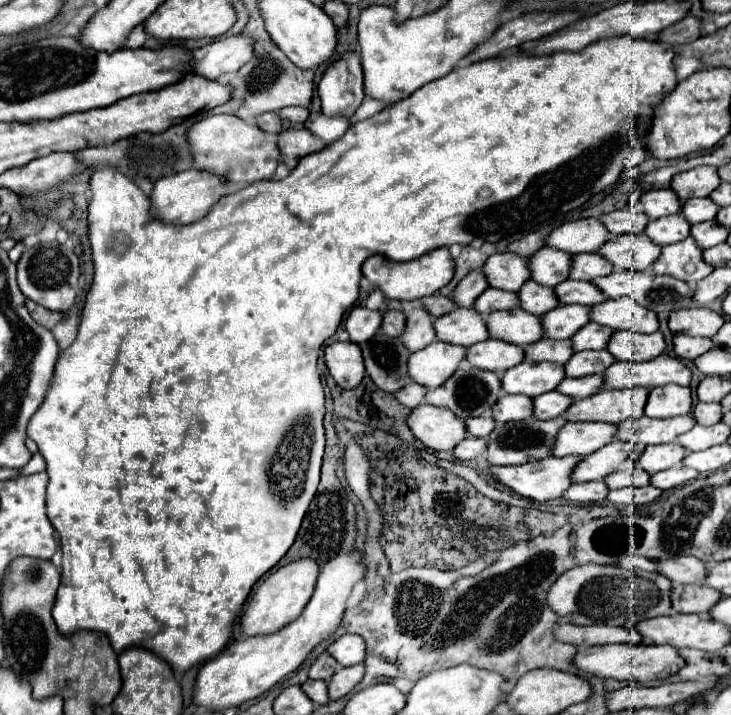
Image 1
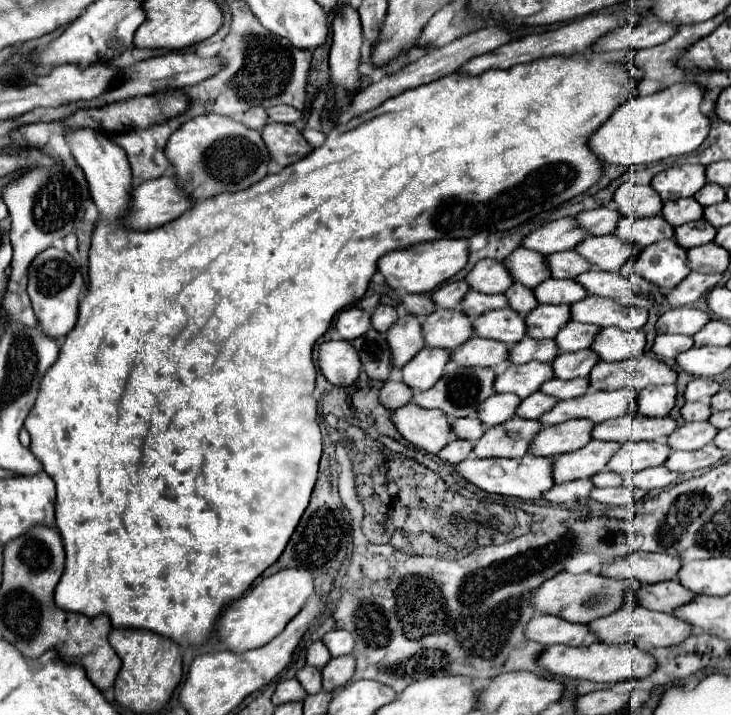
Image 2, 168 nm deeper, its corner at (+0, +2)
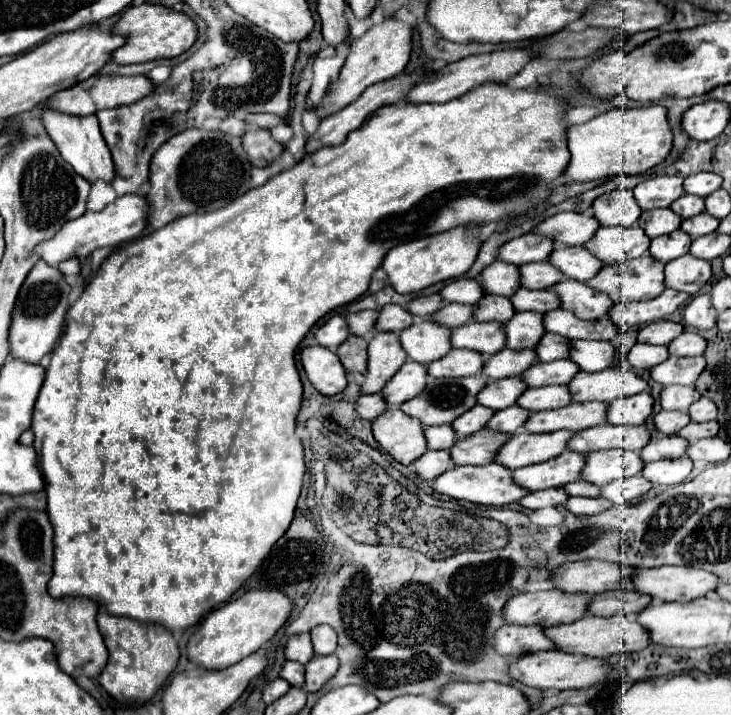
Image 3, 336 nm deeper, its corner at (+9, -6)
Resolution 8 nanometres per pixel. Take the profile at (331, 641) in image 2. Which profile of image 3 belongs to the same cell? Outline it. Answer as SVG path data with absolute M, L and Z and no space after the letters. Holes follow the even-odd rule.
M316 625L310 629L316 655L330 655L336 651L336 631L330 625Z

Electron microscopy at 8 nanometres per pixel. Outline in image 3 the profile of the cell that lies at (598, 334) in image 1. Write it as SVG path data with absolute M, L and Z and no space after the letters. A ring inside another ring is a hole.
M544 333L542 339L538 341L538 345L534 347L538 361L556 361L556 359L566 359L568 357L568 349L570 349L570 341L554 335L554 333Z

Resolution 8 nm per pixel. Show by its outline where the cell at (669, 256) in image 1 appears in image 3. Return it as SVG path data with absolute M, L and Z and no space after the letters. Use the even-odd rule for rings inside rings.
M644 255L622 265L604 265L586 285L606 293L614 303L648 301L664 291L664 263Z

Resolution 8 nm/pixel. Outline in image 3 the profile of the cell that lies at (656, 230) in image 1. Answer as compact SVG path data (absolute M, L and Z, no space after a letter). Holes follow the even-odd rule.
M598 227L594 237L584 245L602 263L622 263L648 253L648 235L640 227Z

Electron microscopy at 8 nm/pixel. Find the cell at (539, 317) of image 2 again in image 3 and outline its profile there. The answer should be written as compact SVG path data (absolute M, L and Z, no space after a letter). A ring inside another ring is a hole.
M532 311L516 313L510 319L510 323L506 321L502 327L504 327L504 333L506 333L506 347L510 347L510 349L536 347L536 343L544 335L542 315L532 313ZM508 325L510 325L510 333L508 333Z

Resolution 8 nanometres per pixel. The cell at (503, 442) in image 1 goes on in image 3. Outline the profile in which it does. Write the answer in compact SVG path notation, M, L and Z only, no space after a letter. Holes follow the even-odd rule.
M480 429L450 447L454 465L488 465L494 461L496 451L504 445L508 435L490 429Z

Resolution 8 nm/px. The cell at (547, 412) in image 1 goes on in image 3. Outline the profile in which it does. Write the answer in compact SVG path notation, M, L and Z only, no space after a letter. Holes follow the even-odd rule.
M512 405L512 407L506 407L504 411L496 411L486 427L492 429L492 431L500 431L500 433L512 435L514 431L518 431L524 425L528 415L530 413L526 409L520 409L518 405Z

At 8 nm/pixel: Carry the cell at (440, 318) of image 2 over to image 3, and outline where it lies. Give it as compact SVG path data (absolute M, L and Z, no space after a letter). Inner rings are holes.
M422 321L404 329L398 339L406 355L422 365L444 357L452 349L450 331L434 321Z

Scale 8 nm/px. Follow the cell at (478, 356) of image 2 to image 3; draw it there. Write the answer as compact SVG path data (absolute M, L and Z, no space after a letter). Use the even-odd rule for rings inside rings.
M450 349L440 361L432 361L426 365L428 375L432 377L468 377L482 371L484 357L476 351L468 349Z

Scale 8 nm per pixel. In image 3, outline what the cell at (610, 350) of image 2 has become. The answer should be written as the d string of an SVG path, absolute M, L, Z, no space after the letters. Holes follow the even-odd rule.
M570 341L568 359L580 365L580 371L604 371L614 361L614 345L610 341Z

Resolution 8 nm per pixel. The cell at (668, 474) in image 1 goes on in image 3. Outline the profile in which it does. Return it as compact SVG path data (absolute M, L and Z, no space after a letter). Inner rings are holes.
M634 475L628 479L616 479L608 485L604 485L600 489L600 497L614 501L616 505L624 505L624 503L630 503L630 501L642 497L644 493L648 493L650 487L652 487L650 481L646 481L642 475Z

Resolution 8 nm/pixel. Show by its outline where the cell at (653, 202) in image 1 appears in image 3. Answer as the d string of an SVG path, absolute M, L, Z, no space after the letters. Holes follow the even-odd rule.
M618 189L614 193L600 195L594 203L594 217L596 221L606 227L606 225L622 225L622 227L632 227L638 217L640 217L640 207L634 201L632 191L628 189Z

